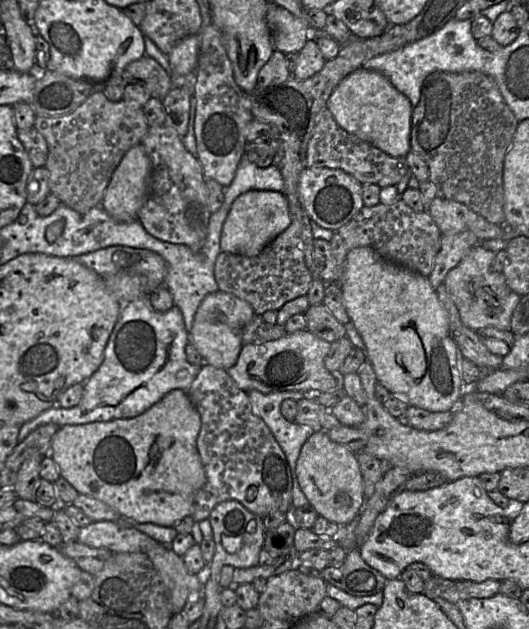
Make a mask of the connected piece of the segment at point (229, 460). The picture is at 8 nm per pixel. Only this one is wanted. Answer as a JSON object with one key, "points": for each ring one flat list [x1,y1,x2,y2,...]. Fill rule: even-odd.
{"points":[[203,365,187,395,201,419,196,444,205,472,205,483,191,508,194,522,208,519,213,508,226,500,240,502,261,518,276,511,290,513,293,509,290,466,269,427,254,413,247,392,237,387,226,370],[251,485,257,487,257,495,250,501,246,491]]}

